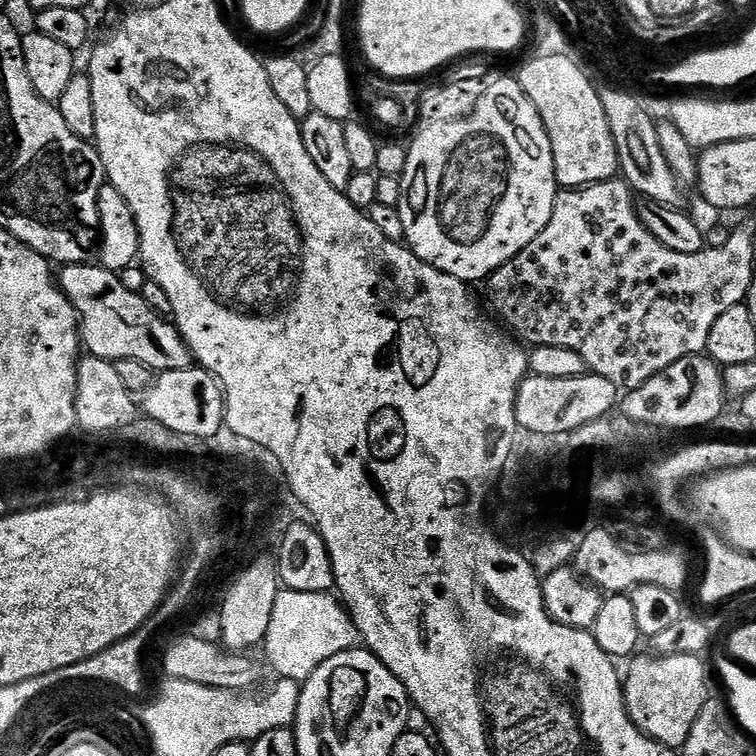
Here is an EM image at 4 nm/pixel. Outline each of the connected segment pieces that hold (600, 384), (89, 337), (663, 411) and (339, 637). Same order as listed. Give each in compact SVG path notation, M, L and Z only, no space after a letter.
M529 374L521 382L516 395L516 423L532 430L536 437L566 434L566 430L578 430L578 426L586 426L586 422L609 415L615 404L617 407L618 390L610 378L591 374L578 378L542 378Z
M96 262L70 264L59 269L58 283L80 318L80 339L87 355L113 362L134 358L156 374L193 367L192 351L175 323L150 310L143 295L130 290L117 273Z
M707 355L687 356L674 366L666 366L650 382L631 389L623 397L622 412L637 424L648 424L651 428L704 428L712 424L724 412L726 385L721 365Z
M282 590L274 602L265 636L264 656L277 677L302 684L322 662L357 647L359 640L356 623L333 593Z

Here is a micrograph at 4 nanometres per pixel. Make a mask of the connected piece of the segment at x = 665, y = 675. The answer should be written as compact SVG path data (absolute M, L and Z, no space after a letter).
M679 654L661 656L653 659L651 664L646 657L639 656L631 661L633 664L629 666L628 676L626 672L623 681L624 705L628 707L630 718L638 730L645 732L652 740L673 750L683 749L686 738L690 738L690 726L694 726L694 718L698 718L709 693L700 692L704 688L702 681L688 680L689 657Z

